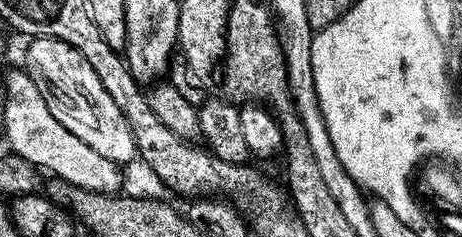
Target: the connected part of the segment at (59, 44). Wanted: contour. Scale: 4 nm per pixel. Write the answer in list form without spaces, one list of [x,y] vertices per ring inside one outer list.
[[[33,38],[23,69],[46,100],[46,108],[50,108],[54,120],[58,120],[76,142],[90,144],[98,156],[106,156],[106,160],[117,164],[125,164],[137,157],[136,141],[130,124],[126,124],[126,116],[122,116],[122,108],[110,100],[110,92],[102,88],[98,72],[94,72],[70,44],[57,38]]]

